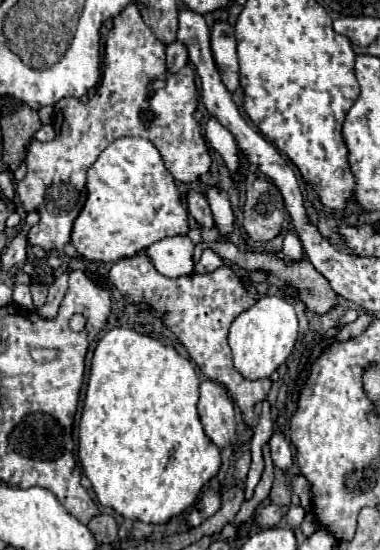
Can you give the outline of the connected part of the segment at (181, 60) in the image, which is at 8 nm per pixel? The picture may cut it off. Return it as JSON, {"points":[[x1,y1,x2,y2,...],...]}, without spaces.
{"points":[[181,42,167,46,167,72,175,74,187,64,187,48]]}

